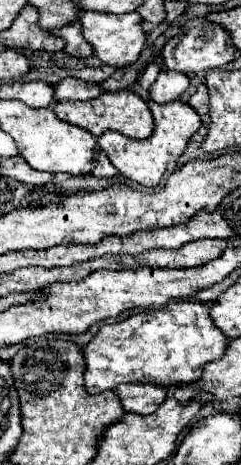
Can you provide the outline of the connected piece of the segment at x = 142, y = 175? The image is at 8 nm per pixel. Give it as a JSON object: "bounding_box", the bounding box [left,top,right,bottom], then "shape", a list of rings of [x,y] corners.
{"bounding_box":[97,98,201,188],"shape":[[[147,98],[147,104],[155,118],[155,130],[149,138],[133,140],[123,134],[117,134],[117,132],[105,132],[97,140],[99,140],[99,146],[105,150],[107,158],[111,160],[111,164],[123,176],[127,176],[147,188],[155,188],[161,182],[161,178],[167,170],[167,164],[177,162],[177,158],[183,154],[189,138],[201,128],[201,118],[189,104],[185,104],[181,100],[167,102],[167,104],[155,104],[153,100]]]}

